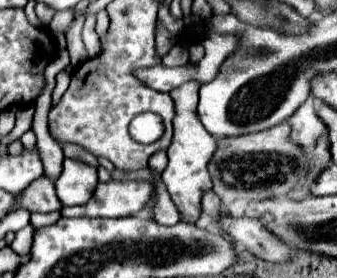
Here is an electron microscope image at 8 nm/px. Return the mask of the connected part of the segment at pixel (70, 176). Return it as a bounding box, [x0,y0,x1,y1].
[55,158,97,206]

